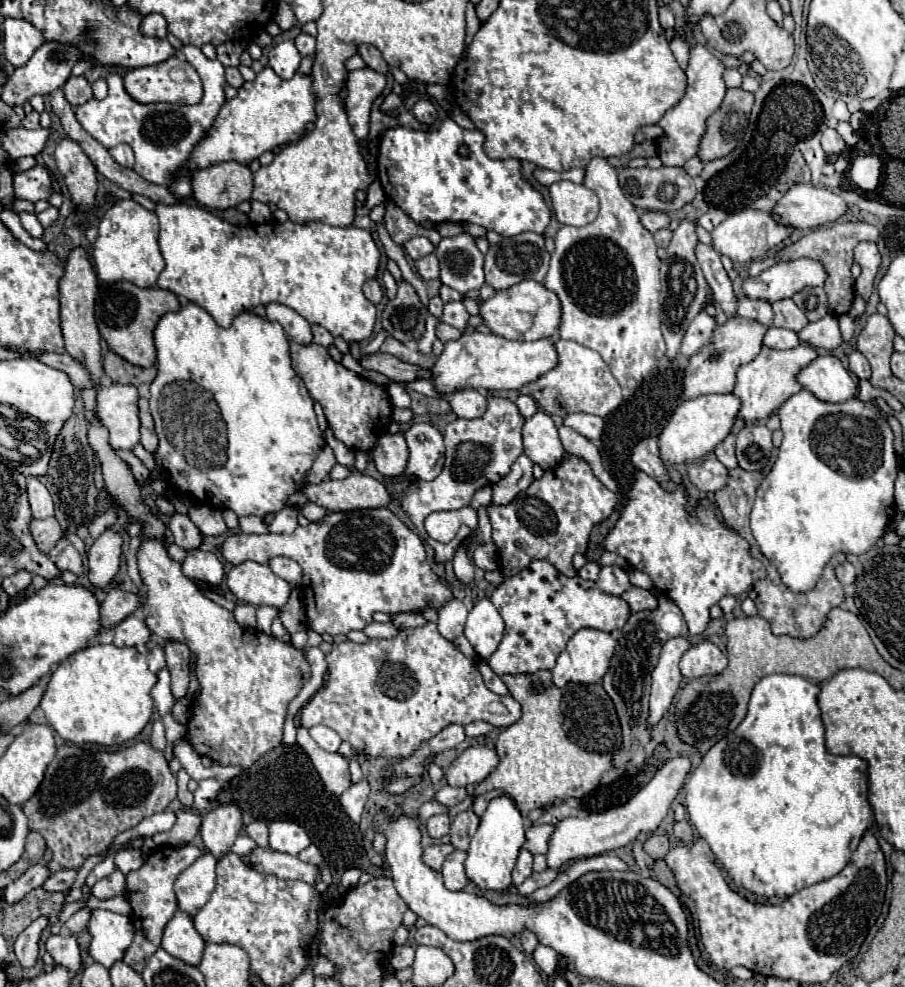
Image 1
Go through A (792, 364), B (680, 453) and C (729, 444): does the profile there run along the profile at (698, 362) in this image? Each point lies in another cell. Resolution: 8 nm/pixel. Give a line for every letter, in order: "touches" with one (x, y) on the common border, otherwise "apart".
A: touches (745, 364)
B: touches (706, 394)
C: apart

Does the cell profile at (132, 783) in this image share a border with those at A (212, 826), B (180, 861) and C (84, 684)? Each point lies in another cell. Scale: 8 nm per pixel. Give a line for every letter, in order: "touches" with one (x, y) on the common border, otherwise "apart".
A: apart
B: apart
C: touches (79, 743)

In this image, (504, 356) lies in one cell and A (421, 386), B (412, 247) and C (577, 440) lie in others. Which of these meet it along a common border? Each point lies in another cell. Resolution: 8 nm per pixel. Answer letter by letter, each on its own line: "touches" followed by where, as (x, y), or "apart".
A: touches (433, 385)
B: apart
C: apart

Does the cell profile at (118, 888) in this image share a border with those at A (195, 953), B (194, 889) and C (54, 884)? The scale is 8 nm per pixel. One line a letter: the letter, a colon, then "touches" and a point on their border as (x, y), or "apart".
A: apart
B: apart
C: apart

